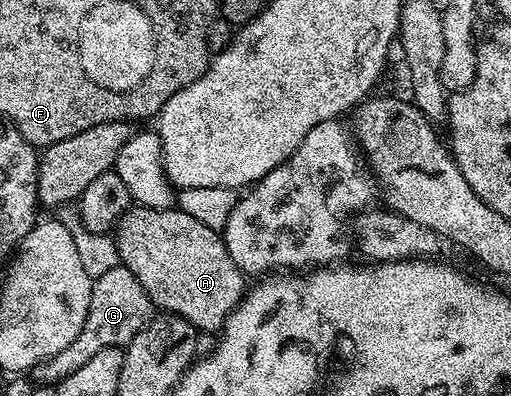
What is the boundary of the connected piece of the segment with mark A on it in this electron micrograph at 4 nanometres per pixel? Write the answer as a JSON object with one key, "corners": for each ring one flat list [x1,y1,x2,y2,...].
{"corners":[[132,206,118,221,113,238,120,264,139,280,154,308,184,318,200,332,218,332,247,292,246,276,231,259,222,234,203,225,181,208,153,209]]}

